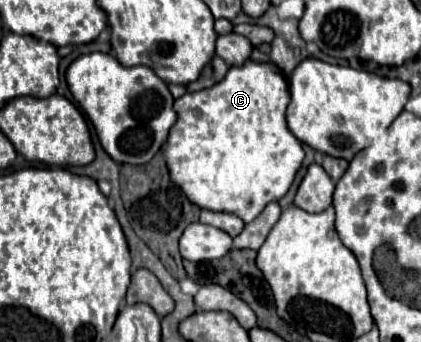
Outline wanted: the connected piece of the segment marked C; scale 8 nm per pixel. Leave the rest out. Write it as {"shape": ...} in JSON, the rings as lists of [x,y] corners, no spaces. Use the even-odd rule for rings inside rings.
{"shape":[[[246,60],[246,64],[240,68],[240,66],[234,66],[228,70],[226,78],[218,84],[214,84],[212,88],[206,88],[206,90],[200,90],[200,92],[192,92],[192,94],[184,94],[182,98],[178,98],[174,102],[174,110],[178,114],[178,120],[176,124],[170,128],[168,139],[164,144],[162,151],[168,168],[170,178],[172,182],[176,182],[176,186],[180,186],[180,190],[184,190],[186,198],[196,204],[198,208],[204,208],[204,210],[212,210],[212,212],[230,212],[230,214],[236,214],[238,218],[242,218],[244,222],[252,222],[268,202],[276,202],[280,200],[282,196],[286,196],[286,192],[290,190],[292,182],[294,182],[294,176],[298,172],[298,168],[302,166],[302,160],[304,160],[304,150],[302,150],[302,144],[300,140],[288,130],[286,126],[286,106],[290,102],[290,90],[288,90],[288,80],[284,78],[284,74],[280,72],[280,68],[274,64],[274,62],[254,62],[254,60]]]}

